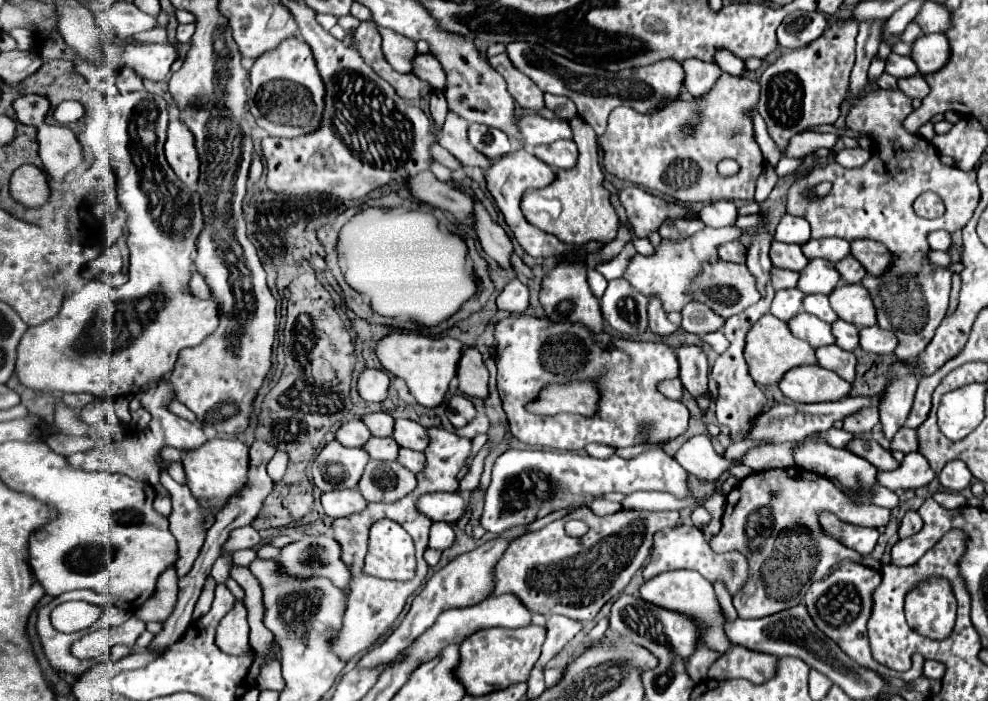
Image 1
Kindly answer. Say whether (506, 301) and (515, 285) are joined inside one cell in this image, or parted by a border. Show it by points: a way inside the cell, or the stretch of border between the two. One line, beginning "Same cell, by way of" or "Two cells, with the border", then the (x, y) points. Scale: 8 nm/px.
Same cell, by way of (509, 293)

